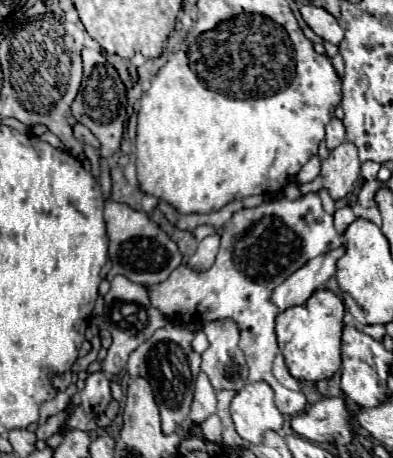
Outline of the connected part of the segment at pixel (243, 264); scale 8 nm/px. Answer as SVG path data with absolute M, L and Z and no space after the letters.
M306 194L298 200L276 198L256 208L234 212L222 226L222 244L216 262L206 272L194 272L188 266L178 266L164 282L146 286L152 306L178 324L210 322L232 318L240 328L239 348L250 368L248 382L268 382L274 390L276 408L284 416L296 416L306 408L306 396L284 388L272 376L272 360L279 347L275 334L275 319L280 313L270 302L272 290L282 284L292 272L302 268L310 258L316 258L342 244L342 236L332 224L332 216L324 212L318 194Z

